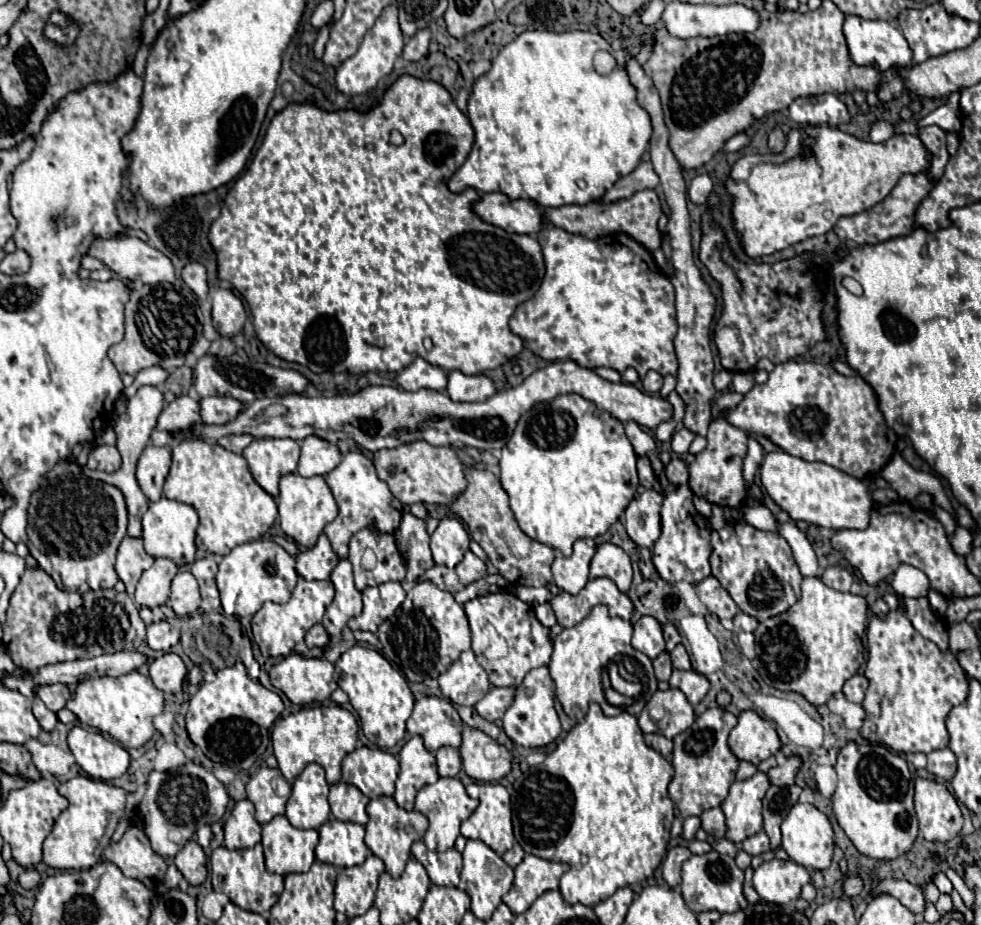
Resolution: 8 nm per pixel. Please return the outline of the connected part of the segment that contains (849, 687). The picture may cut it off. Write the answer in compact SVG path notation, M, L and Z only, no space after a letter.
M854 675L852 679L848 679L848 683L844 683L842 693L846 695L848 701L862 703L866 689L868 689L868 679L864 675Z

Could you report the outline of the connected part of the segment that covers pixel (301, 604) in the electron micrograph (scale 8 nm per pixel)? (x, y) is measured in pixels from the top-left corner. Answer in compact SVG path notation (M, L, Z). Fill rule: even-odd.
M298 577L296 589L288 603L284 603L284 605L278 605L272 601L264 603L264 607L252 617L252 635L254 635L254 641L260 647L262 655L264 657L290 655L294 645L304 641L304 635L308 633L308 629L322 621L322 615L324 615L326 607L332 603L332 599L334 599L334 587L330 581L306 581L306 579Z

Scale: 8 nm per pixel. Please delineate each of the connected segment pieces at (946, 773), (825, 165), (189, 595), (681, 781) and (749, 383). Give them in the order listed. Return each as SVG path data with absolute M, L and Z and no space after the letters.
M940 749L940 751L930 751L926 755L926 771L934 775L936 779L950 781L956 773L956 755L952 755L950 749Z
M802 125L786 135L782 153L742 155L724 183L732 197L732 225L738 233L740 247L750 259L776 253L798 241L828 233L840 217L856 215L880 203L904 173L920 173L930 167L930 153L916 135L894 135L884 143L862 141L840 129L824 125Z
M180 571L172 581L170 605L178 617L192 615L200 609L200 591L192 573Z
M720 707L706 709L702 715L696 717L692 727L676 735L674 751L672 751L672 767L674 777L668 785L668 795L674 801L674 805L680 809L682 817L700 815L706 809L720 807L722 801L728 797L728 789L736 779L738 759L730 751L726 739L728 733L734 729L736 717Z
M750 371L746 373L736 373L734 375L734 381L732 381L732 387L736 393L748 393L752 387L754 387L754 375Z

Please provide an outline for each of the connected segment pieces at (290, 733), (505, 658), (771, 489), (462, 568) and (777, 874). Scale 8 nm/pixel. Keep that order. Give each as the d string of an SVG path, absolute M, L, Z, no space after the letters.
M340 705L332 707L304 707L288 717L276 721L272 731L274 757L278 759L278 769L288 781L294 781L308 763L318 763L326 771L326 781L340 781L342 759L356 749L358 743L358 723L356 717Z
M504 591L504 593L490 593L490 595L470 599L468 603L464 603L464 611L466 611L468 623L470 623L472 651L476 655L476 661L488 673L488 679L492 685L496 685L496 687L518 687L530 669L546 667L550 663L550 655L552 655L552 641L548 637L550 629L544 627L536 619L532 605L520 601L514 593Z
M770 451L760 467L760 481L774 503L786 511L792 521L806 521L826 529L864 529L870 521L872 499L868 487L844 471L838 471L820 461L804 461L786 451Z
M466 551L464 559L454 567L454 573L458 575L460 587L466 587L466 585L486 577L486 567L484 567L484 561L480 561L472 551Z
M764 861L754 871L754 889L764 901L790 903L800 897L802 887L810 881L810 873L794 861Z

